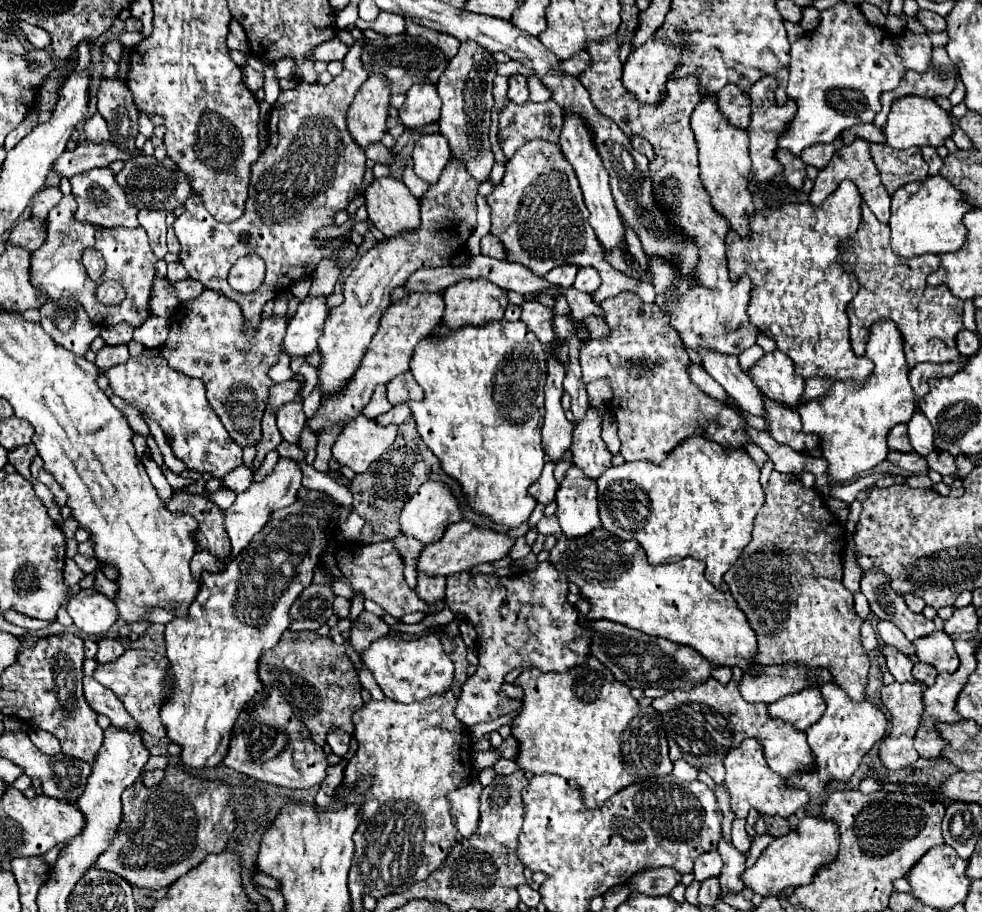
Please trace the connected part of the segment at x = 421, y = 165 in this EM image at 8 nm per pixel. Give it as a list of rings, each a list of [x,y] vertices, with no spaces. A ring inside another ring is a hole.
[[[424,134],[414,146],[414,172],[428,184],[436,184],[448,164],[448,142],[440,134]]]

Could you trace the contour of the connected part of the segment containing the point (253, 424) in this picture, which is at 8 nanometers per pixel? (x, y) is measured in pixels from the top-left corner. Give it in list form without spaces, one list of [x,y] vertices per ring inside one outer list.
[[[202,292],[198,298],[182,304],[174,312],[174,316],[170,318],[168,340],[164,342],[164,346],[158,348],[158,352],[164,354],[164,358],[168,360],[168,364],[172,364],[172,368],[180,368],[180,372],[192,378],[200,378],[206,384],[212,410],[222,420],[230,438],[240,448],[246,448],[246,446],[254,446],[260,442],[260,420],[262,420],[262,414],[268,402],[268,388],[274,384],[268,378],[268,370],[270,366],[278,362],[278,356],[282,352],[282,340],[286,334],[286,318],[274,316],[270,320],[264,320],[256,336],[246,336],[240,328],[240,320],[242,320],[240,306],[234,300],[226,298],[224,294],[216,294],[216,292]]]

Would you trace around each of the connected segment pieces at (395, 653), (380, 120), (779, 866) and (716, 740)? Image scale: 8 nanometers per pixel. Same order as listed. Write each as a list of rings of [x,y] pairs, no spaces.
[[[436,634],[421,636],[417,640],[410,641],[384,636],[374,640],[362,652],[360,658],[364,666],[372,672],[374,680],[378,682],[386,698],[404,702],[404,704],[418,702],[418,700],[424,700],[426,696],[446,692],[454,678],[454,664],[444,652],[439,636]]]
[[[378,74],[370,76],[356,92],[356,98],[350,104],[346,116],[346,126],[350,136],[362,150],[366,150],[374,142],[380,142],[380,138],[384,136],[390,106],[388,98],[388,86]]]
[[[806,816],[798,822],[798,826],[792,832],[776,838],[762,852],[758,862],[752,868],[744,870],[742,880],[748,888],[758,892],[760,896],[776,896],[786,886],[810,884],[820,868],[836,860],[838,844],[840,844],[838,824],[834,820],[820,818],[820,816]]]
[[[734,668],[732,672],[734,678],[728,686],[722,686],[718,680],[708,680],[708,684],[696,686],[688,692],[674,690],[664,694],[662,698],[652,700],[652,708],[660,714],[666,730],[670,760],[686,760],[690,766],[706,772],[716,784],[720,784],[724,780],[722,758],[742,740],[756,738],[764,748],[764,756],[772,772],[788,778],[792,772],[808,768],[808,764],[812,764],[812,752],[808,748],[804,732],[780,720],[768,720],[766,704],[744,702],[736,688],[742,670]]]

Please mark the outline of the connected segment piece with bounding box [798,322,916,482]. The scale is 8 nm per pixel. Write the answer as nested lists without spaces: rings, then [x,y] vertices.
[[[880,322],[870,328],[866,358],[874,362],[874,372],[864,388],[854,390],[852,384],[836,382],[832,384],[832,388],[828,388],[828,394],[804,402],[798,408],[802,430],[806,434],[818,436],[822,458],[828,462],[828,474],[836,482],[850,482],[860,472],[866,472],[884,462],[888,456],[888,432],[896,424],[908,422],[916,410],[914,392],[908,382],[910,370],[906,366],[900,332],[892,322]]]

